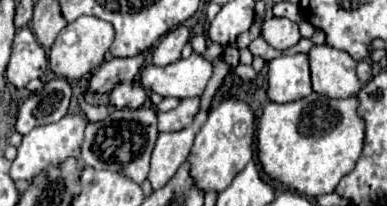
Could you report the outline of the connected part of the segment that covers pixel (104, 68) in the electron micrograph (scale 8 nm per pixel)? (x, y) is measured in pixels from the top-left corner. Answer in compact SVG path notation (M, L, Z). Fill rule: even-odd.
M145 52L133 58L113 58L103 62L99 70L95 70L89 78L87 92L89 94L109 94L121 82L133 82L141 70L145 60Z

